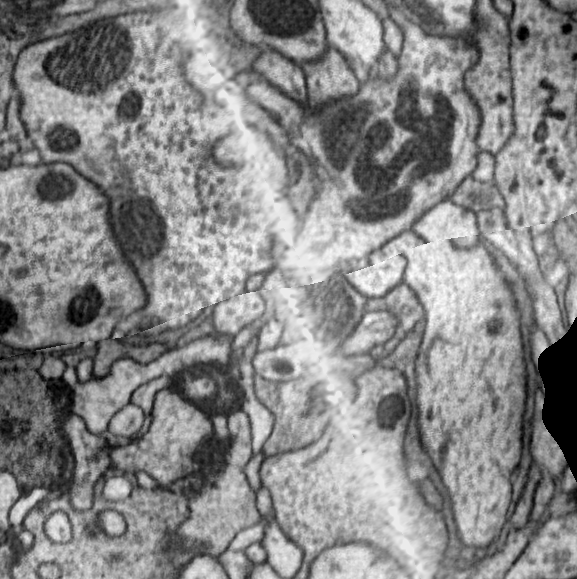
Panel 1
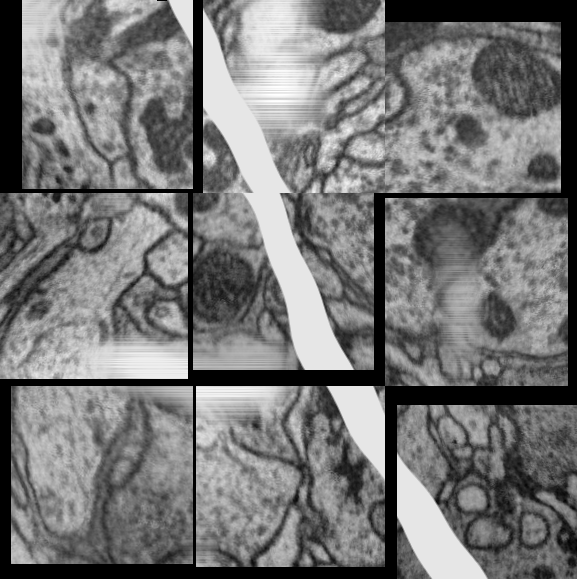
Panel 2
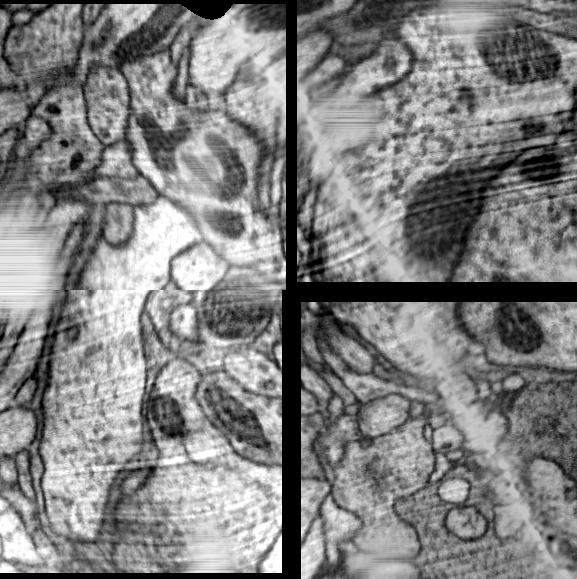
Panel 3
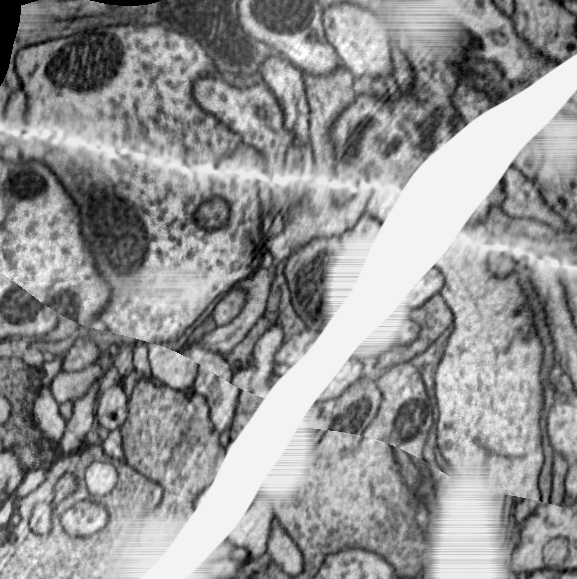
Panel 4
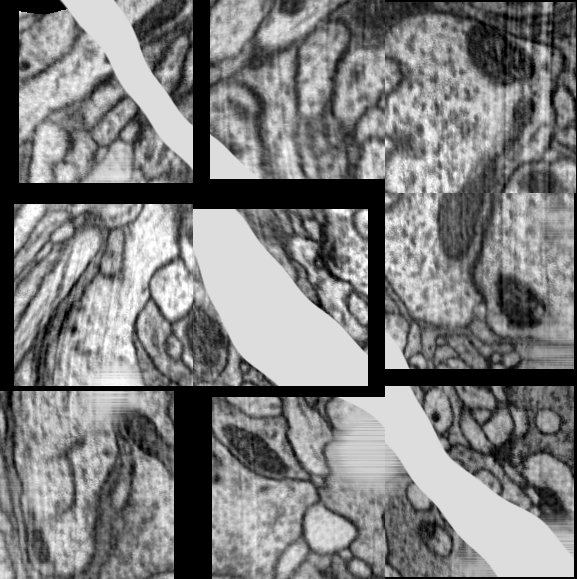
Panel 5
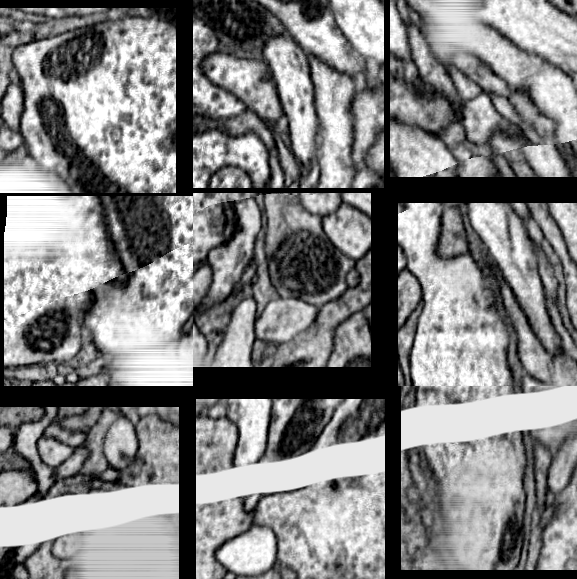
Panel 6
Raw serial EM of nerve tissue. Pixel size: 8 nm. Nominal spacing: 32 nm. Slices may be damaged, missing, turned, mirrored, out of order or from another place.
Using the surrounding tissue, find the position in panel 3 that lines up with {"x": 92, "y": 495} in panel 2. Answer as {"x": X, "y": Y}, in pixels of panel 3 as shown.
{"x": 99, "y": 501}

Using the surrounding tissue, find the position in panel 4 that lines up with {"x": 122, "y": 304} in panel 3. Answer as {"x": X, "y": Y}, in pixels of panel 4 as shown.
{"x": 478, "y": 321}

